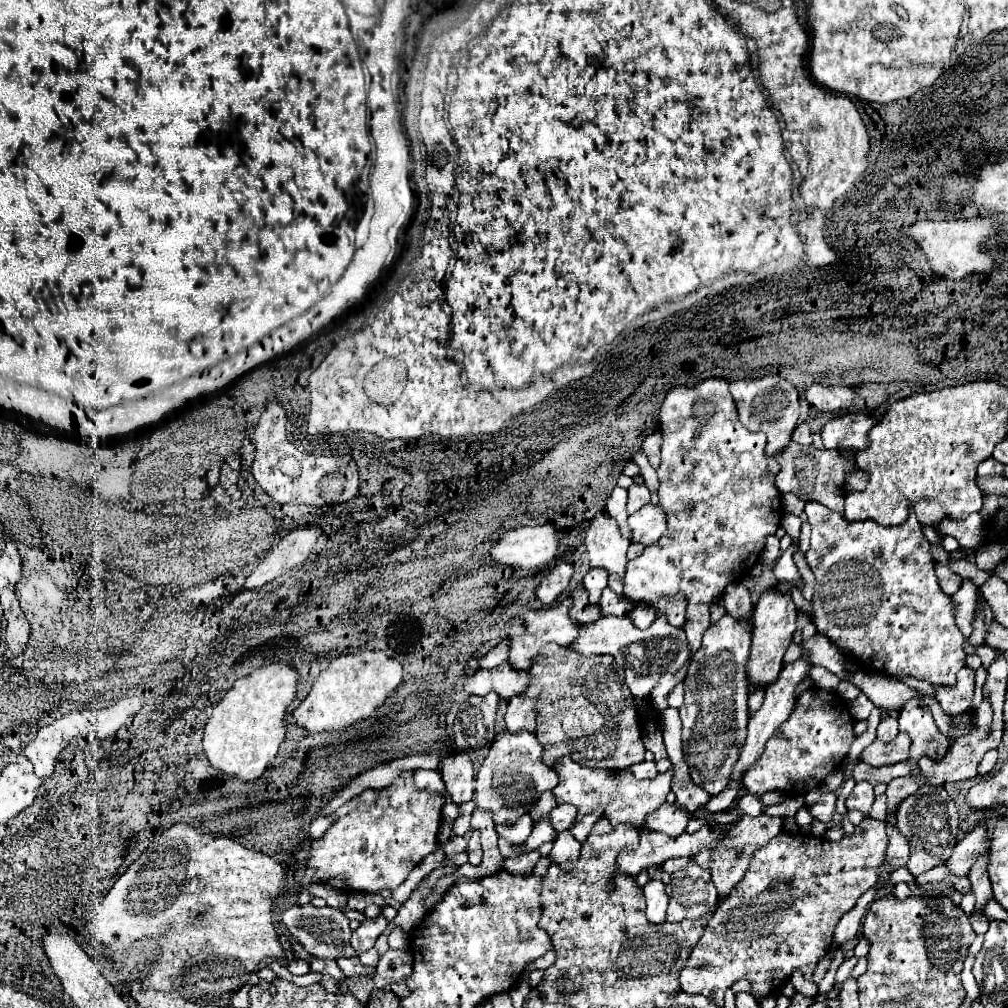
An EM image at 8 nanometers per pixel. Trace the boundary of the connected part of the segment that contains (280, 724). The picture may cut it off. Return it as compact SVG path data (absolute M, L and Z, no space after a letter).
M271 663L233 683L223 699L213 705L203 731L203 751L213 769L241 781L255 781L263 775L285 737L287 709L295 701L297 679L289 665Z

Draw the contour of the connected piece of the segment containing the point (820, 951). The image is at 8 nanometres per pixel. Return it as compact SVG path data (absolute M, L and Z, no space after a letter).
M865 817L865 819L855 827L853 837L843 837L843 839L839 839L839 841L829 841L829 839L825 839L825 837L815 837L815 835L807 835L807 833L789 833L789 831L779 833L775 839L771 839L771 843L769 843L767 847L763 847L763 849L759 849L759 851L755 853L755 859L751 859L751 867L749 867L747 875L739 881L739 885L735 885L735 887L731 889L731 893L721 901L721 905L719 905L719 907L715 909L715 913L711 915L709 923L703 927L701 939L699 939L697 945L691 949L691 953L689 953L689 957L687 957L685 965L683 965L683 969L679 971L679 985L681 985L681 991L685 991L685 993L689 993L689 995L697 995L697 993L699 993L699 995L711 999L717 1007L723 1007L723 993L725 993L725 989L731 987L731 985L733 985L735 981L739 981L739 979L751 981L751 985L753 985L751 993L755 995L755 999L763 999L763 997L769 995L771 991L779 989L779 987L791 977L791 971L793 971L793 969L801 969L801 971L805 973L805 977L811 979L811 975L813 975L813 971L815 971L815 967L811 967L811 965L817 963L819 959L823 959L823 957L829 953L829 949L833 947L833 929L835 929L835 925L839 923L839 919L841 919L849 909L853 909L855 901L857 901L869 887L873 887L873 885L877 883L877 879L879 879L879 869L881 869L881 865L883 865L883 861L885 861L887 843L889 843L889 839L887 839L885 823L883 823L883 821L877 821L877 819L871 819L871 817Z

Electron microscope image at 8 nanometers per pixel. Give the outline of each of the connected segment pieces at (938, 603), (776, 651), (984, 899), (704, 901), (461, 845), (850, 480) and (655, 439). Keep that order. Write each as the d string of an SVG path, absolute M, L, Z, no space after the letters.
M807 501L805 503L805 515L807 515L807 521L811 525L811 545L809 545L809 551L807 551L807 563L811 567L811 571L815 573L815 579L817 579L817 585L815 585L815 595L813 595L813 607L815 607L815 617L813 617L813 623L817 627L817 633L825 635L831 643L835 643L841 651L847 651L853 661L857 661L861 667L865 669L875 669L875 671L881 671L881 673L887 673L887 675L897 675L897 673L903 673L903 675L911 675L911 677L917 677L917 679L923 679L923 681L929 681L933 685L955 685L955 675L959 669L965 667L965 651L963 651L963 643L965 643L965 637L961 633L961 629L957 627L955 623L955 613L953 613L953 597L947 595L941 585L939 585L939 579L935 575L935 565L937 561L933 559L931 555L931 545L927 541L927 537L923 535L923 529L915 517L915 511L909 511L909 519L901 525L895 525L895 527L883 527L875 521L859 521L859 523L847 523L839 513L823 507L821 503L815 503L815 501Z
M769 587L761 593L759 603L753 611L753 641L751 641L751 653L747 663L747 679L755 685L771 685L781 667L783 667L783 655L787 647L791 645L793 633L795 633L795 619L797 619L797 607L791 599L789 591L779 591L777 587Z
M981 855L975 865L971 867L969 871L969 881L971 881L971 887L975 891L975 897L977 897L977 903L975 903L975 911L973 915L975 917L983 917L983 909L985 905L991 901L993 893L991 893L991 883L989 883L989 877L987 877L987 855Z
M695 865L671 875L667 893L669 906L666 921L671 923L678 923L683 919L695 921L707 913L707 907L717 905L717 891L711 883L711 875Z
M451 837L451 841L445 845L445 853L447 853L447 859L453 859L455 855L459 855L461 851L465 851L467 847L467 841L463 837Z
M855 465L855 471L851 471L851 475L847 475L845 493L847 493L847 491L863 491L865 485L867 485L867 475Z
M655 431L655 433L647 435L645 441L643 441L643 451L645 451L645 455L649 457L649 463L651 463L655 469L659 467L661 443L663 443L663 435L661 435L661 431Z

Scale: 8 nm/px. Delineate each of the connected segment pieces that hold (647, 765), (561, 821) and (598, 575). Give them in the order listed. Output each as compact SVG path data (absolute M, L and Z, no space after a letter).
M643 761L643 763L635 765L635 767L631 767L631 771L633 771L635 775L645 775L645 777L649 777L649 779L653 779L653 777L659 775L659 771L657 771L657 767L655 767L653 761Z
M559 805L551 811L551 825L555 831L565 831L575 823L575 807L571 805Z
M591 569L585 579L583 579L583 587L589 595L589 603L591 605L597 605L599 599L601 599L601 593L603 589L607 587L607 571L603 569Z

